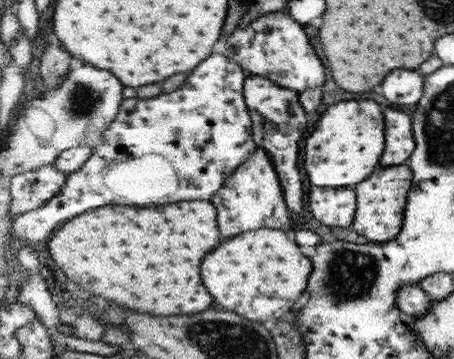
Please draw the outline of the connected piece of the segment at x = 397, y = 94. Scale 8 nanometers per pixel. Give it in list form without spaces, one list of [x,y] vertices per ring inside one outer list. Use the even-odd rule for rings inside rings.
[[[392,70],[386,76],[386,82],[378,86],[378,94],[394,104],[416,104],[422,96],[424,76],[412,70]]]

